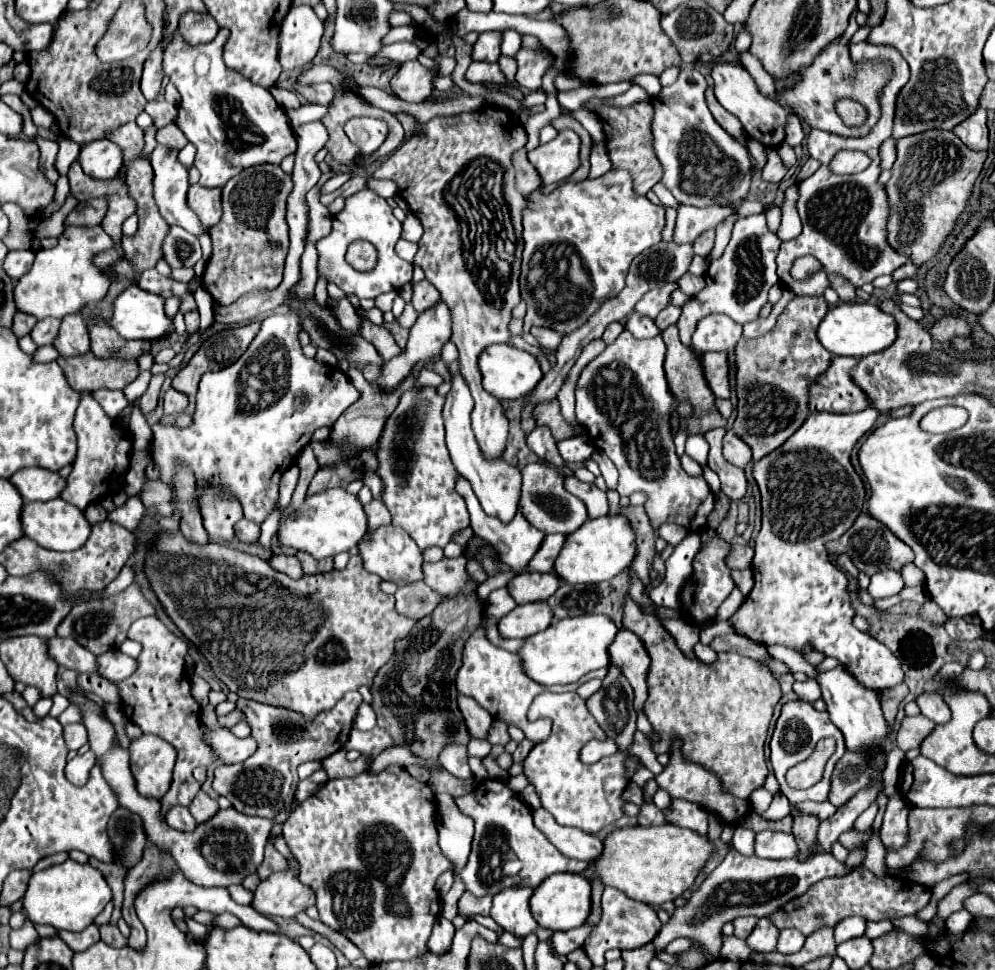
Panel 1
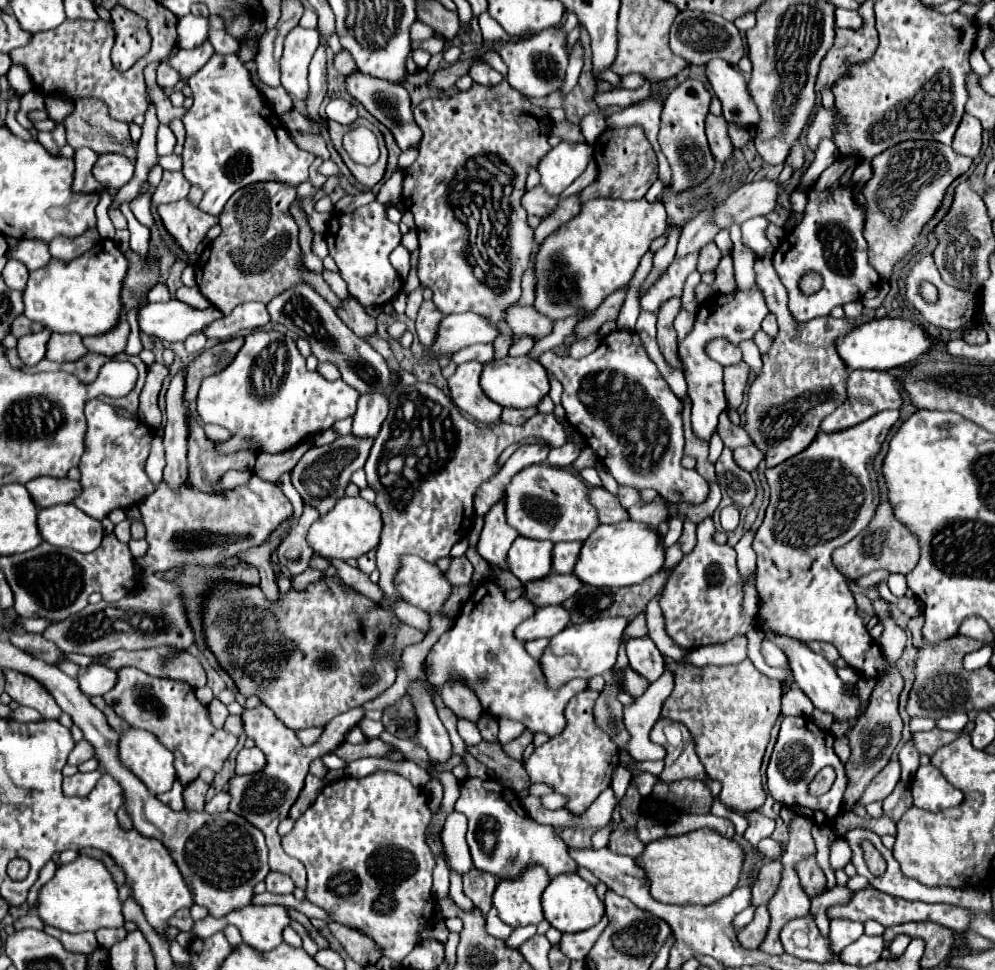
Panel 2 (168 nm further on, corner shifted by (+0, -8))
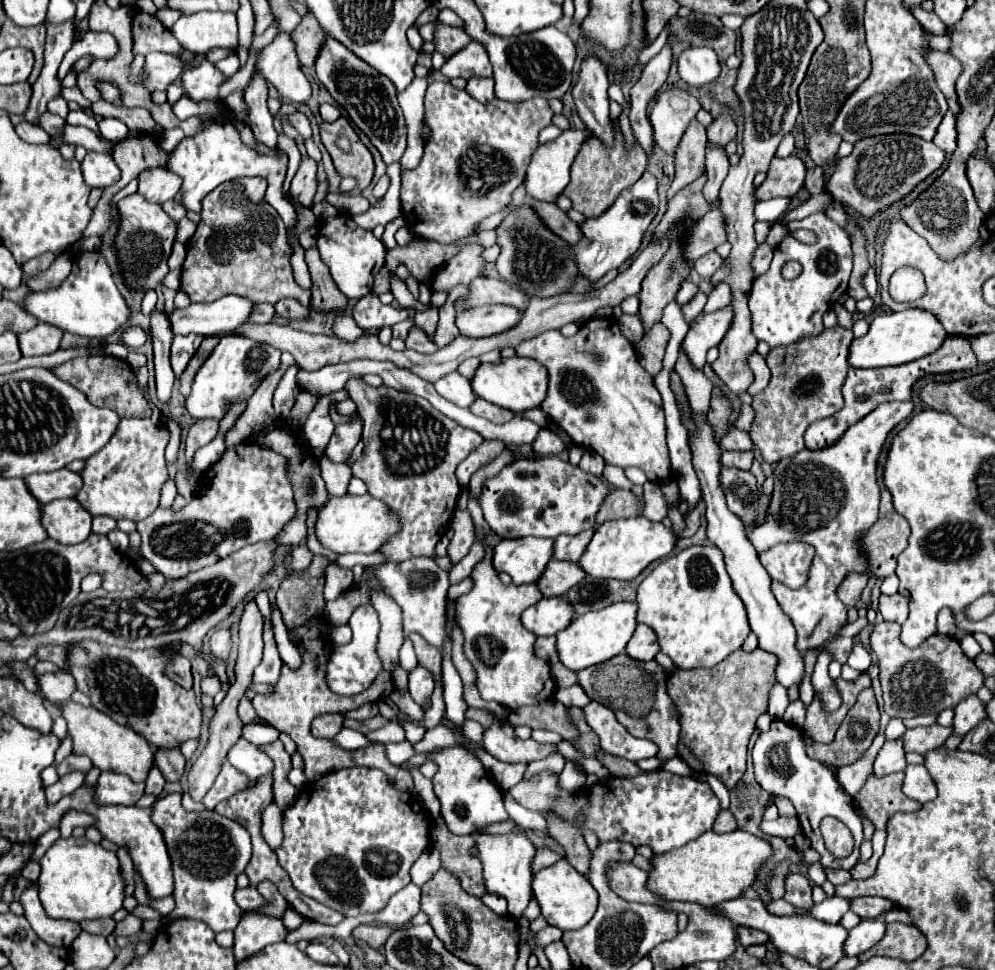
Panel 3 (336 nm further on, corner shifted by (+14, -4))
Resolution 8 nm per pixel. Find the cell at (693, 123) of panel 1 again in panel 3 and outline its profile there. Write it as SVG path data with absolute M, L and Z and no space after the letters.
M678 86L662 90L654 100L654 106L648 116L656 146L662 148L668 156L674 156L674 150L678 148L678 142L682 140L686 126L698 110L700 102L690 92Z

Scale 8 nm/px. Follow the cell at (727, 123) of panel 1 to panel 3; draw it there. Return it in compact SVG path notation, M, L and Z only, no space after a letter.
M694 120L682 136L682 142L676 150L676 178L666 194L666 198L674 198L680 188L694 182L704 168L704 148L706 148L706 128Z

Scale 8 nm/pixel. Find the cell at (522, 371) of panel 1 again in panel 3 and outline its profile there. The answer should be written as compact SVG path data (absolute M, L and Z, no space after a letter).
M522 356L502 358L498 364L480 364L472 378L472 390L478 398L508 408L512 412L524 412L534 406L540 406L542 400L546 398L546 388L548 388L546 368L540 362Z

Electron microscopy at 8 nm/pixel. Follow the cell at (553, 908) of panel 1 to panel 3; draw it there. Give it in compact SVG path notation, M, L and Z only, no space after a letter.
M560 860L548 868L542 868L534 874L532 882L534 898L542 910L542 916L550 926L556 926L560 930L576 930L582 928L596 912L598 906L598 894L590 886L588 878L580 872L576 872L566 860Z

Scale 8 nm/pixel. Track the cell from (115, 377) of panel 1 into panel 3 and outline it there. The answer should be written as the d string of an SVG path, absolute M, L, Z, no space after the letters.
M88 356L88 358L74 358L70 362L64 362L60 366L50 368L58 378L70 382L74 388L78 388L92 406L110 408L120 418L150 418L150 404L144 398L144 390L138 388L136 376L126 360L112 358L112 356Z

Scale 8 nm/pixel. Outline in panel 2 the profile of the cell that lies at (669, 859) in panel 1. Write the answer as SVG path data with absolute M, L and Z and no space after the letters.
M700 828L682 836L666 836L650 842L636 862L648 872L652 880L650 894L658 902L708 906L736 888L744 864L744 850L734 838L724 838L712 828Z

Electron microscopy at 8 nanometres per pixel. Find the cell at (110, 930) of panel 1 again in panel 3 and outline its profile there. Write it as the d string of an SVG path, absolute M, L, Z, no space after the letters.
M100 918L100 920L84 920L80 922L82 930L88 934L100 934L100 936L108 936L114 932L116 922L114 918Z

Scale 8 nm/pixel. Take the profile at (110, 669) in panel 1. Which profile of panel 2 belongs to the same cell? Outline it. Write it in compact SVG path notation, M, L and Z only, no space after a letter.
M90 664L86 668L80 668L78 684L88 698L102 696L106 690L110 690L110 686L116 684L116 672L102 668L98 664Z

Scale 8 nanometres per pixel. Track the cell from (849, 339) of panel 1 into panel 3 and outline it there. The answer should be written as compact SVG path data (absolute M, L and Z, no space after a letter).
M910 308L904 312L890 312L880 314L872 320L870 330L862 338L854 338L850 344L848 362L854 368L882 368L882 366L900 366L906 362L912 362L916 358L922 358L926 354L932 354L940 348L948 332L942 328L942 324L926 310Z

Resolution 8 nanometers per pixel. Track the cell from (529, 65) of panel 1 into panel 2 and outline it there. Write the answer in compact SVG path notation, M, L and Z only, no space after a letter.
M556 26L534 34L528 40L520 40L516 44L496 42L496 52L502 56L508 66L508 84L528 98L544 98L562 88L566 68L568 68L568 50L566 50L566 32Z

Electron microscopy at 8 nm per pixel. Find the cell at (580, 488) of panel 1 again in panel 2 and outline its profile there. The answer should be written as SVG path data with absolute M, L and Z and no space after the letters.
M592 488L590 498L600 514L600 524L614 524L628 518L628 512L622 508L618 498L610 494L606 488Z

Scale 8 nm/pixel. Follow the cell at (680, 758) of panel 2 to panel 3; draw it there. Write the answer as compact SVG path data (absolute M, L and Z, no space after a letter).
M618 654L618 658L610 658L610 662L580 670L578 682L590 698L612 708L618 722L624 724L632 736L652 740L658 746L658 758L662 760L662 764L678 754L678 712L674 710L674 704L666 694L666 674L662 672L662 666L656 664L656 660L638 662L626 654Z

